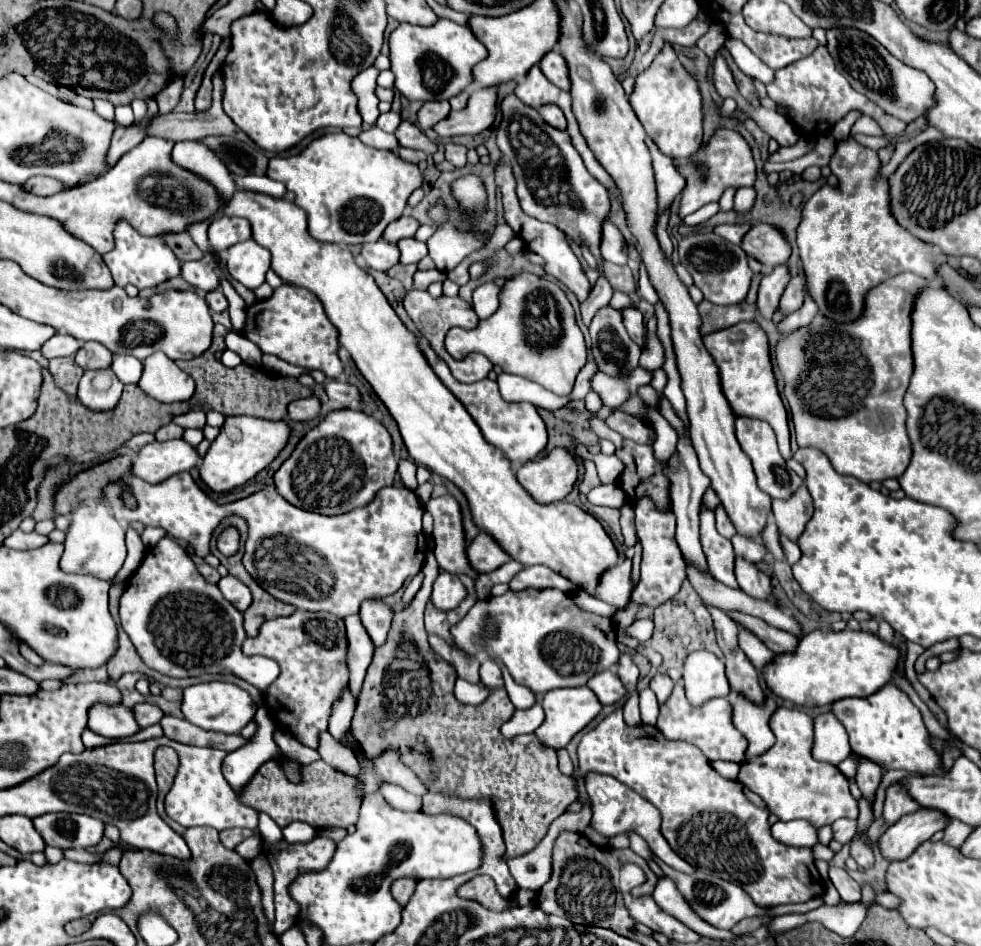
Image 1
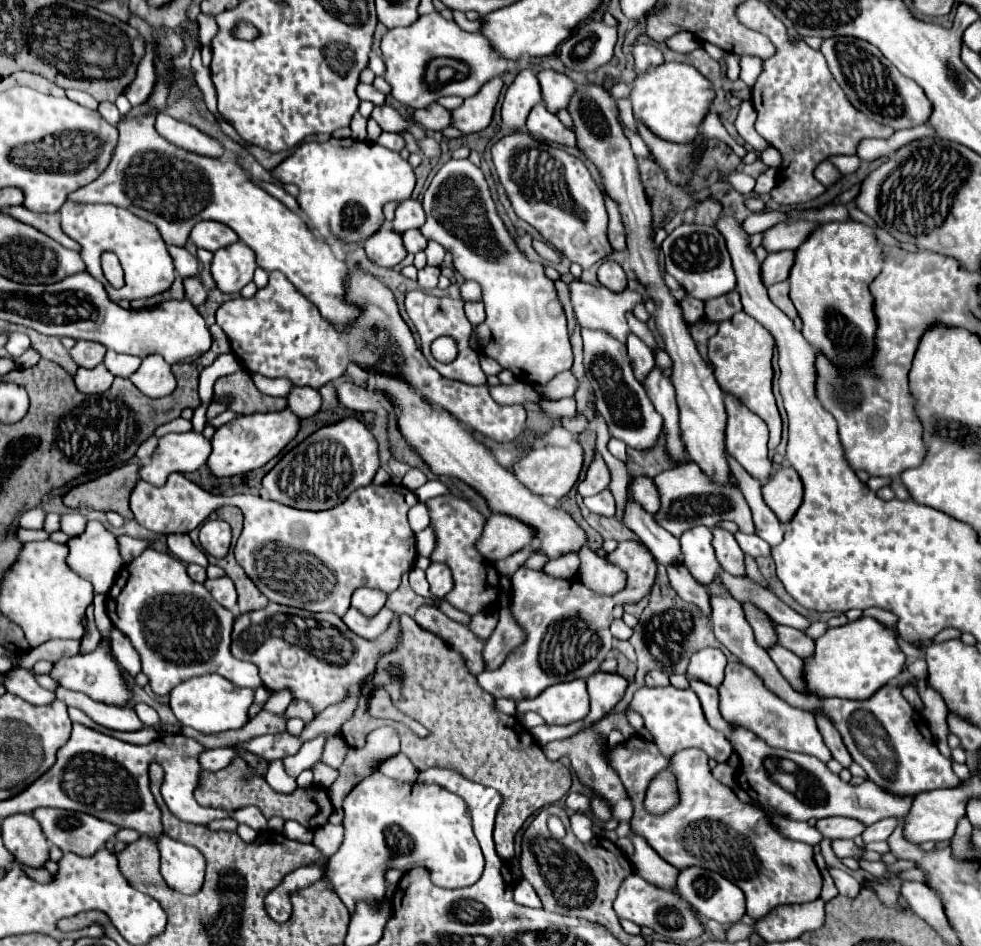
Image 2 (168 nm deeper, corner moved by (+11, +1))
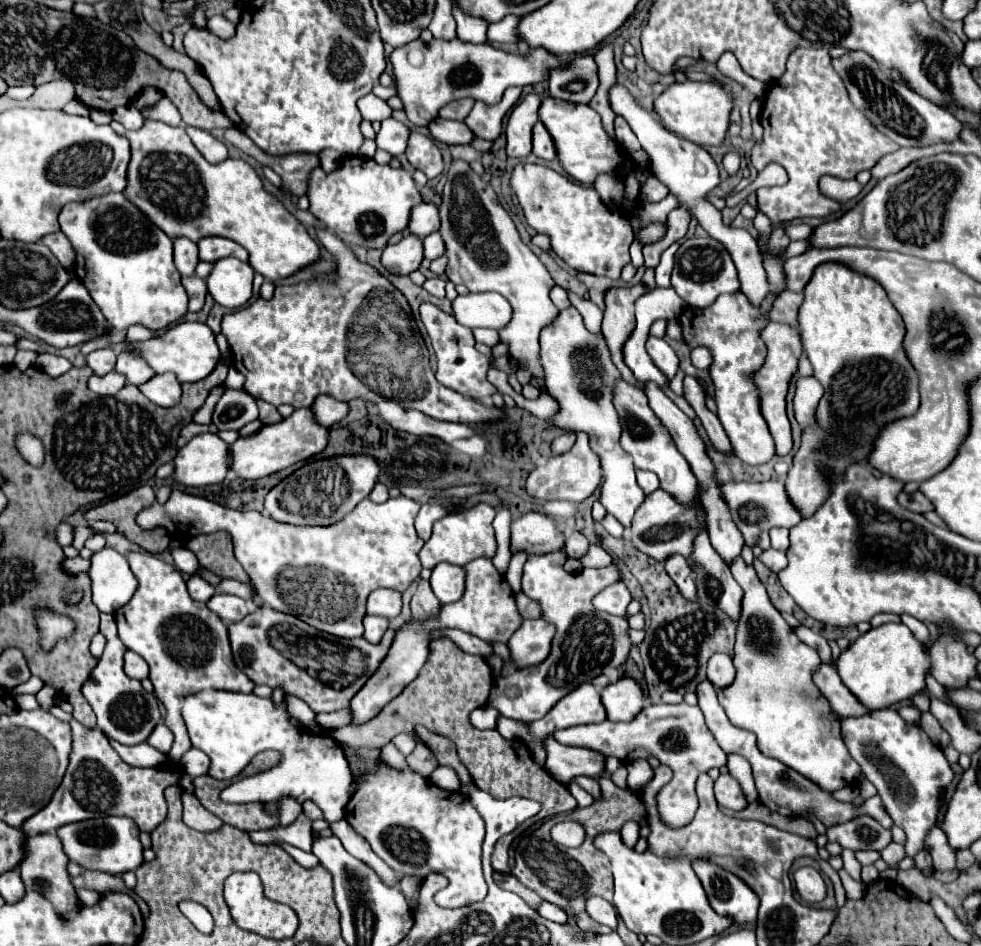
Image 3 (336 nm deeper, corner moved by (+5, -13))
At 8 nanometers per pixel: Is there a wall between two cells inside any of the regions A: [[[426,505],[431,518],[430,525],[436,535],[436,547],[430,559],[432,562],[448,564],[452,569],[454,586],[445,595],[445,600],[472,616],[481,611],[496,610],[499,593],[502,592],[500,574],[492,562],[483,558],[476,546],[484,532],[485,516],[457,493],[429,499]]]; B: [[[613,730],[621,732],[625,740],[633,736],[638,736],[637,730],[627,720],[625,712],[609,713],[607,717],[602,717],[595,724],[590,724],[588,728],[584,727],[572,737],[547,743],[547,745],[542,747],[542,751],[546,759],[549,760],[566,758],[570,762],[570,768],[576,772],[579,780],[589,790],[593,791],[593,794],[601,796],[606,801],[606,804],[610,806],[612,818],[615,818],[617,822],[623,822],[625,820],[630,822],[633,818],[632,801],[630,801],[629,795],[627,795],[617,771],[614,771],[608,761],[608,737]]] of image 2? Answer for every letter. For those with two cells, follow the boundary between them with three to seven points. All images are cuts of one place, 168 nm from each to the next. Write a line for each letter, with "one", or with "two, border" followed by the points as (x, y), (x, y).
A: one
B: one

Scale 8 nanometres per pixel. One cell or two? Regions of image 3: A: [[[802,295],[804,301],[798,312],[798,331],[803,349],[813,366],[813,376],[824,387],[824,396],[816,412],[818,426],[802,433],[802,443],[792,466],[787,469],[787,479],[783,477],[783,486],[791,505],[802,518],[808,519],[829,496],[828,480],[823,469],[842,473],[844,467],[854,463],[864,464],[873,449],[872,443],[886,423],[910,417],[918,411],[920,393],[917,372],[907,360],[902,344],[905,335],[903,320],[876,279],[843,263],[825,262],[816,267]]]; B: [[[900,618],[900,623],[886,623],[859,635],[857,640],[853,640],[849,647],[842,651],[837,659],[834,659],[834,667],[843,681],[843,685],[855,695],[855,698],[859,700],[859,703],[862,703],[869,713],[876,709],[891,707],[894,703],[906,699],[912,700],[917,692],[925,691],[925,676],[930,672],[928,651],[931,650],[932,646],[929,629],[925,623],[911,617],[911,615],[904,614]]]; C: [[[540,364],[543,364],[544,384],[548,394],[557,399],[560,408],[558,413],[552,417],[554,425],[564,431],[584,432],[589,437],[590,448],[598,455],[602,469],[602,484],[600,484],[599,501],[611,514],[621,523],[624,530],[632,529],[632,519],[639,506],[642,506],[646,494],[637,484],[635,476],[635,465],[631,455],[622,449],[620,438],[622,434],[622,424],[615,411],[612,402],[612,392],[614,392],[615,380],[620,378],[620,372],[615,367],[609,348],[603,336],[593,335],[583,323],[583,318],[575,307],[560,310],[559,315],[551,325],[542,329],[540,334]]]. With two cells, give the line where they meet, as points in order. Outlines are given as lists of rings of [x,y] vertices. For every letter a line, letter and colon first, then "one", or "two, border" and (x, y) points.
A: one
B: two, border (901, 622), (914, 637), (927, 652)
C: one

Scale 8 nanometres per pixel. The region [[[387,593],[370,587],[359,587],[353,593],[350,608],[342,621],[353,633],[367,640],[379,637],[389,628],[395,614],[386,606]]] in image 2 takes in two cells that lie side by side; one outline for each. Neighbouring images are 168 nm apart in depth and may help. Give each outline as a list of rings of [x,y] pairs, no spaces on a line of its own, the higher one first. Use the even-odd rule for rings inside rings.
[[[359,587],[353,593],[350,607],[361,611],[365,615],[372,616],[379,613],[388,600],[387,593],[370,587]]]
[[[383,606],[379,613],[372,616],[350,607],[343,615],[342,621],[349,626],[349,629],[352,629],[353,633],[364,637],[364,639],[373,640],[389,628],[390,620],[393,620],[394,614],[395,612],[388,609],[387,606]]]

